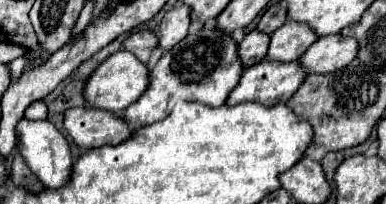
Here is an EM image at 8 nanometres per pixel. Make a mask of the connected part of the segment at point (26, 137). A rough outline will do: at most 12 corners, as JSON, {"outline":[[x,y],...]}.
{"outline":[[22,118],[18,152],[48,188],[68,182],[72,154],[48,120]]}

